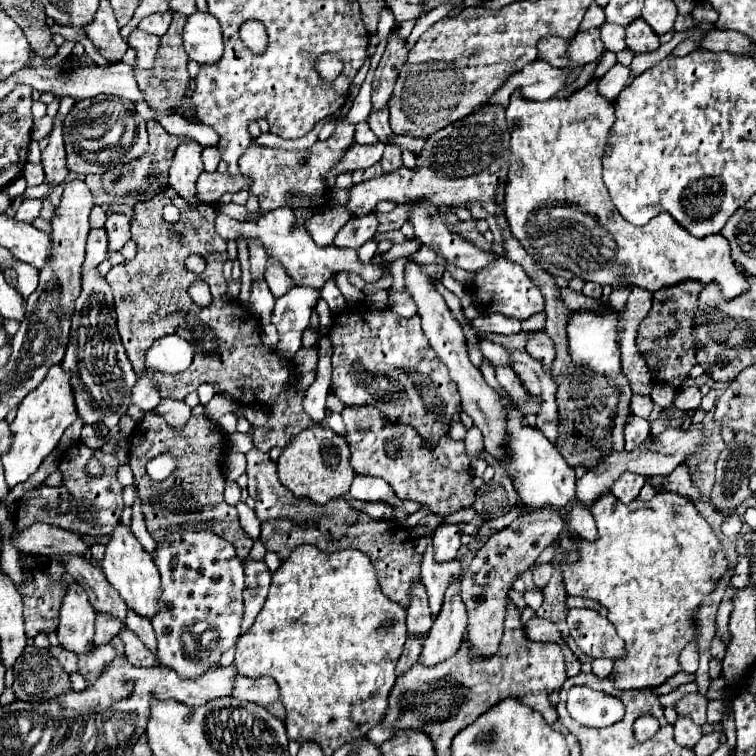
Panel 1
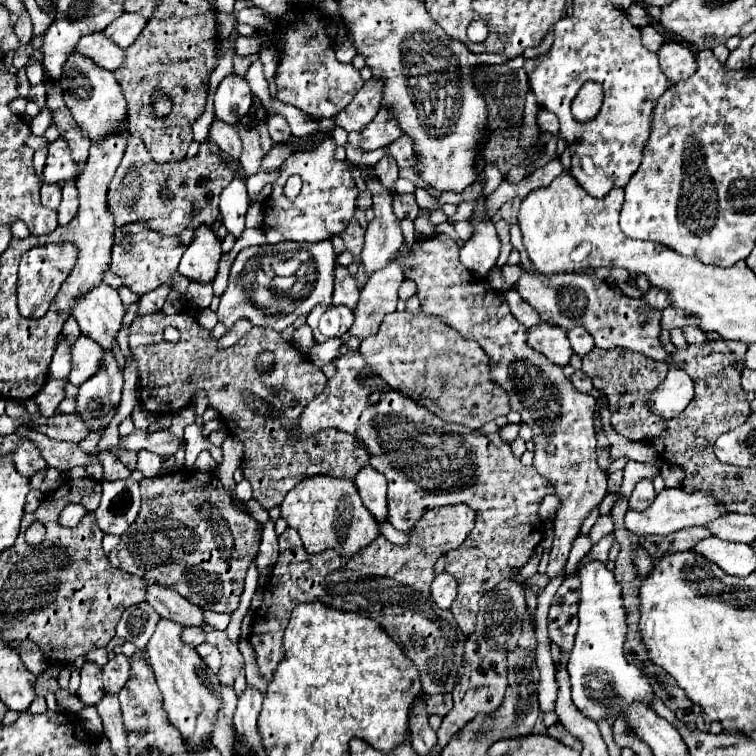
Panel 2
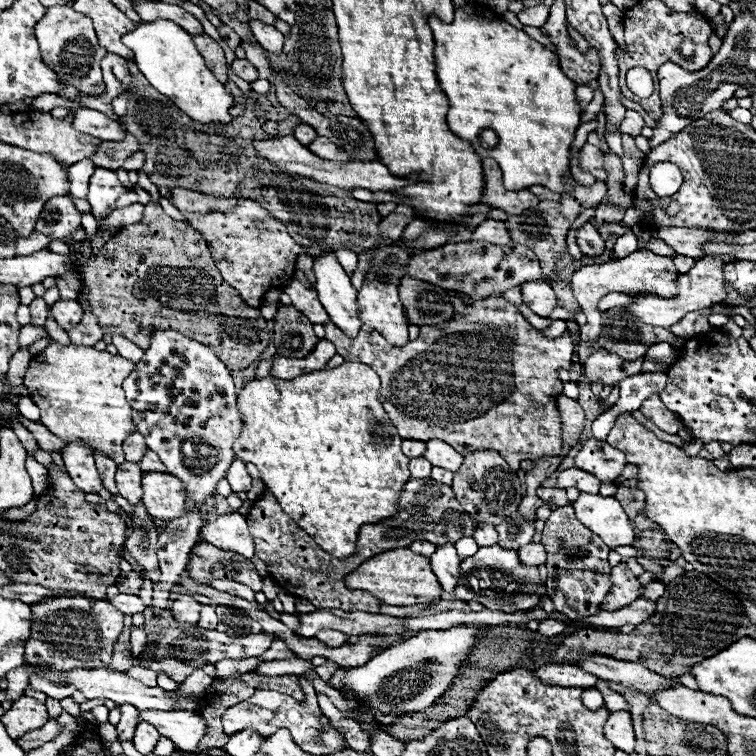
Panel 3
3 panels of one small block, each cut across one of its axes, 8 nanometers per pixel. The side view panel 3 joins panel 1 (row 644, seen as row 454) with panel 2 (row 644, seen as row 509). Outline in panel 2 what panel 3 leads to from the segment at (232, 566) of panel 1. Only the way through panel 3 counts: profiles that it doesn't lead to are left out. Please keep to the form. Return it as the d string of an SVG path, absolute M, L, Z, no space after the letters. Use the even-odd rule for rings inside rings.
M190 626L190 628L184 628L182 630L182 640L190 646L198 646L202 642L206 642L206 632L202 628L196 628L196 626Z

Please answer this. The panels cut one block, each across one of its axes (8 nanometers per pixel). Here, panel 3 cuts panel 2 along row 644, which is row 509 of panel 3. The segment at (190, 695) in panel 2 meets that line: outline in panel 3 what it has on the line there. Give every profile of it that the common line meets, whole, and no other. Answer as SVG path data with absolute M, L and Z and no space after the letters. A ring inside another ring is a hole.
M146 472L142 478L142 502L152 518L170 522L186 514L186 486L172 474Z

